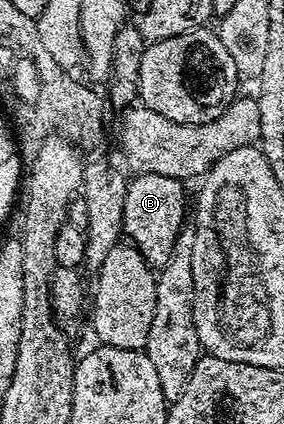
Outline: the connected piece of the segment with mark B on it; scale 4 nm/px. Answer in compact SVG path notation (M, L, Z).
M138 174L129 182L127 188L127 204L123 204L124 237L145 258L145 262L154 271L168 265L171 252L175 248L175 240L181 227L186 225L185 190L182 179L171 176Z

